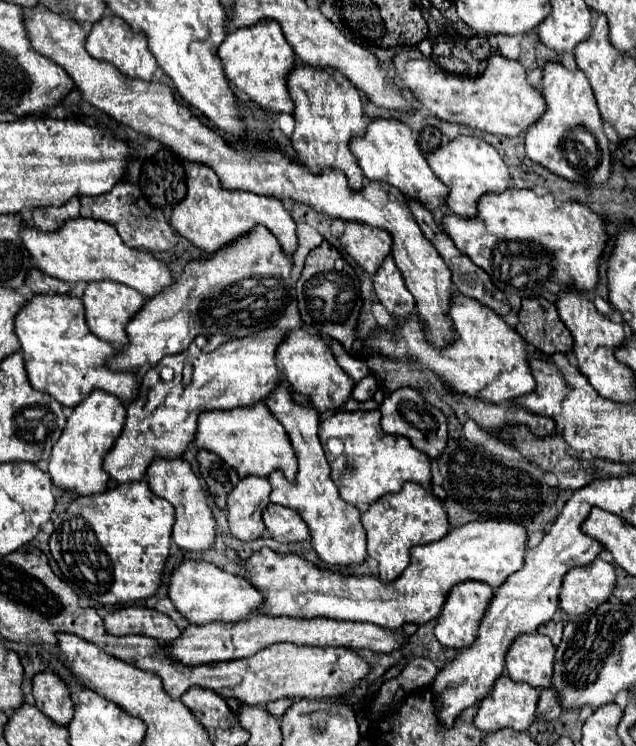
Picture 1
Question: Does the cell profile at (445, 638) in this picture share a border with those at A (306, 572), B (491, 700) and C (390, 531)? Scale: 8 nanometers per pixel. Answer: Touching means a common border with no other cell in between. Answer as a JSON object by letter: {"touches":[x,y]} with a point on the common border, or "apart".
{"A":{"touches":[460,583]},"B":"apart","C":"apart"}

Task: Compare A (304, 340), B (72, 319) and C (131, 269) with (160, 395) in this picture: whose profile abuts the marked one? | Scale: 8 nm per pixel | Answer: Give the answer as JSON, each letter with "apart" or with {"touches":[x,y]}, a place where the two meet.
{"A":{"touches":[276,359]},"B":{"touches":[138,392]},"C":"apart"}

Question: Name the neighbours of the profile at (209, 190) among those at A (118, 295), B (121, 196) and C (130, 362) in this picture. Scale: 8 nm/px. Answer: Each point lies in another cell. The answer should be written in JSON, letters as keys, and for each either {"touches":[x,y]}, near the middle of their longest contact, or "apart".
{"A":"apart","B":{"touches":[171,226]},"C":{"touches":[247,234]}}

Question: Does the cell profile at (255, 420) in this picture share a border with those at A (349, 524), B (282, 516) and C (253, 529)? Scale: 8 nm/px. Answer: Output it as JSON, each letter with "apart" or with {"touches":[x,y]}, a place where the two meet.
{"A":{"touches":[291,445]},"B":"apart","C":{"touches":[255,475]}}

